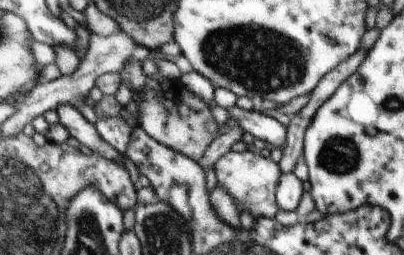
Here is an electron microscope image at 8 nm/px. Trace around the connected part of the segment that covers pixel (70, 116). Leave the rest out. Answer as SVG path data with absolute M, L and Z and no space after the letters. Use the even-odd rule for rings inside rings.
M66 104L60 106L57 110L61 125L70 133L70 138L75 138L78 142L88 146L99 156L105 157L110 161L122 164L124 154L116 149L111 143L108 143L94 124L88 121L84 114L73 105Z

